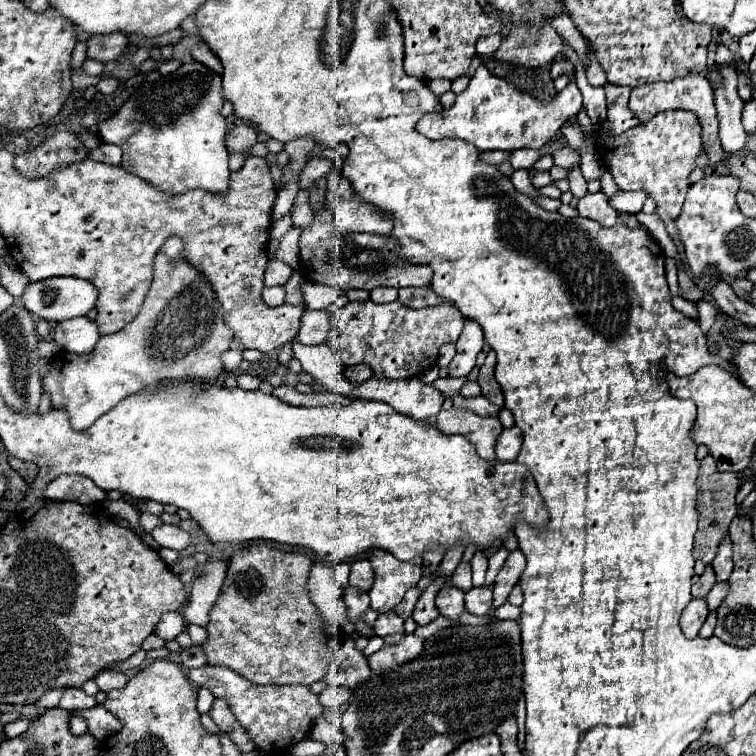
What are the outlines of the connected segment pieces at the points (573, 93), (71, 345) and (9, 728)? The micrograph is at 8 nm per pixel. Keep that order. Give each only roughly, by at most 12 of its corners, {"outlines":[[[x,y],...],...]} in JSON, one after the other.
{"outlines":[[[479,66],[417,132],[479,150],[543,148],[581,110],[575,82],[551,102]],[[85,316],[57,322],[53,340],[65,352],[91,352],[101,336]],[[37,716],[19,718],[5,726],[9,738],[23,734]]]}

